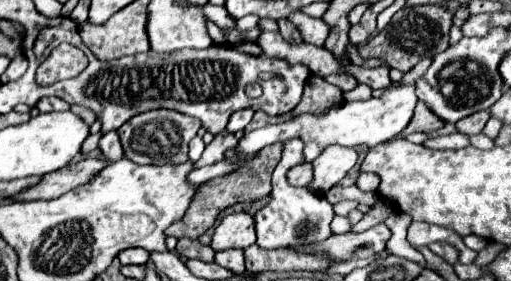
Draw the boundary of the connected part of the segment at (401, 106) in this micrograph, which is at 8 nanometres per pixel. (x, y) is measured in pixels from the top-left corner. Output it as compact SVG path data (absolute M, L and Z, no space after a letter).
M393 82L379 98L369 98L365 102L345 102L343 106L331 108L329 112L325 112L321 116L301 114L289 122L281 122L275 126L265 126L265 128L253 130L239 140L237 150L239 150L241 158L253 158L261 148L265 148L269 144L285 142L289 138L299 136L305 140L305 152L303 152L305 162L311 163L329 144L341 144L347 148L363 144L367 148L375 148L387 140L391 140L393 136L397 136L409 124L415 104L417 104L415 84Z

